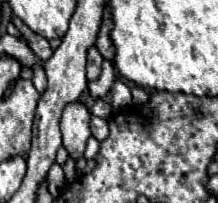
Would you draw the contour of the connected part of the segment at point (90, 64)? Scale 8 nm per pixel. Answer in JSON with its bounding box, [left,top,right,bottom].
[87,46,103,80]

